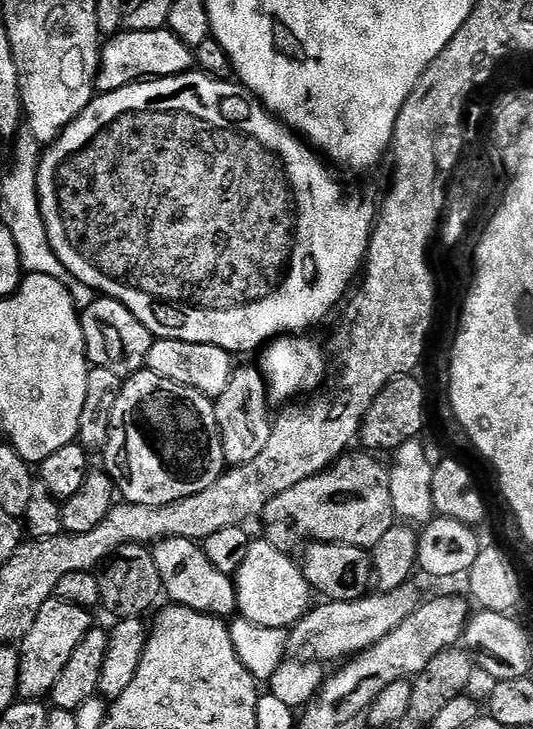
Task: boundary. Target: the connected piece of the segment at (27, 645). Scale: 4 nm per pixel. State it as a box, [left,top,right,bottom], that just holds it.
[18,599,94,701]

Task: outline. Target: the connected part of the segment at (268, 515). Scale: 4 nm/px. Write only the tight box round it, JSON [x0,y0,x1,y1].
[263,451,397,550]

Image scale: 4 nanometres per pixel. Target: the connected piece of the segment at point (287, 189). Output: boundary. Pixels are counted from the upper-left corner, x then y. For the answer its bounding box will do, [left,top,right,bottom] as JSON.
[36,70,374,354]

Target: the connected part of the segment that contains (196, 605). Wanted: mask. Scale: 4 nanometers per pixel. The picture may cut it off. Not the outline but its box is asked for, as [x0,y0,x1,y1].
[151,538,236,618]

